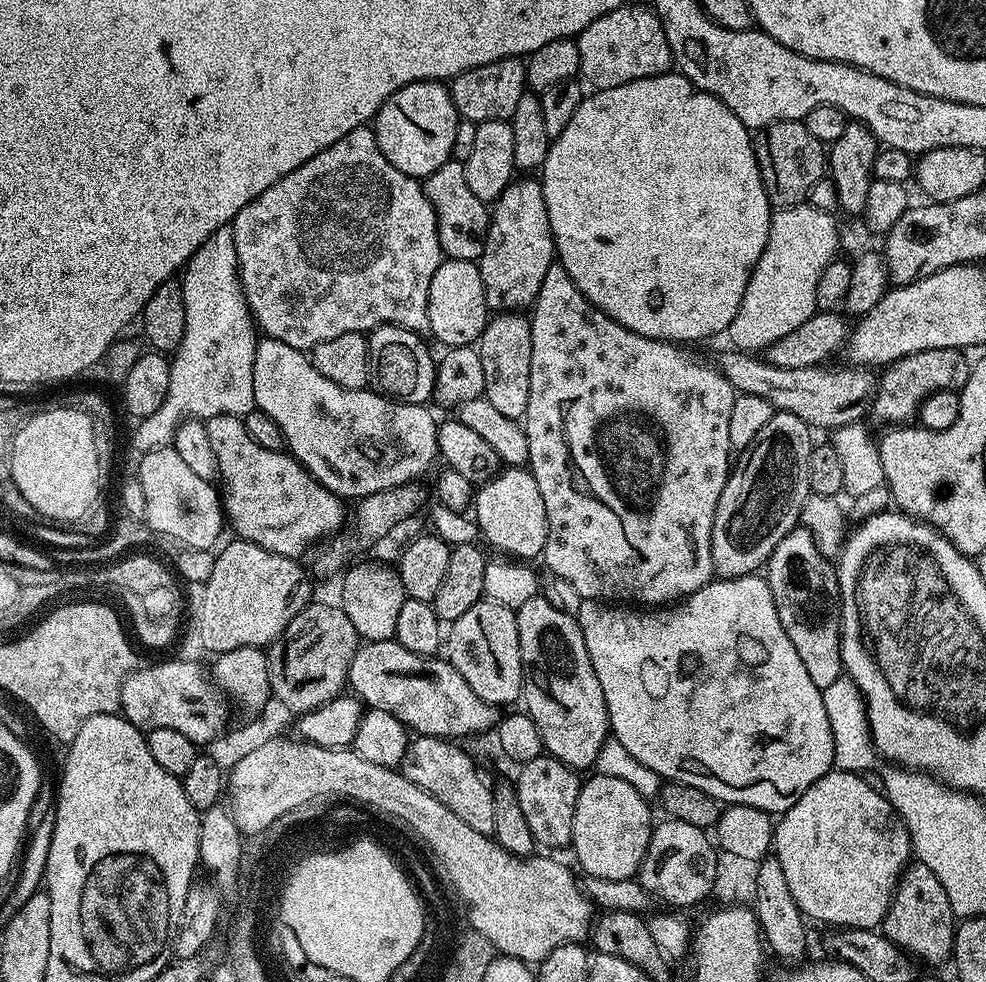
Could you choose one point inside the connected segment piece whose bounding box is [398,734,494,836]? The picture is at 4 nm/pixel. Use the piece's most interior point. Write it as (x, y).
(437, 765)

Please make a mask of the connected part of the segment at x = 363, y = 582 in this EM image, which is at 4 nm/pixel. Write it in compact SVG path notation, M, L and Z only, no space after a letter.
M353 563L341 577L342 588L340 590L340 607L353 623L355 632L363 641L384 641L395 637L399 611L402 610L402 602L407 599L402 586L400 573L395 567L382 566L380 564Z

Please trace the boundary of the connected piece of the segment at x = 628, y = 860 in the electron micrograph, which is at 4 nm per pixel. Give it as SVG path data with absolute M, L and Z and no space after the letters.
M592 774L580 786L578 802L574 806L574 830L570 852L580 863L584 876L631 880L640 871L640 864L652 837L654 819L649 801L634 786L622 782L622 778L610 778Z

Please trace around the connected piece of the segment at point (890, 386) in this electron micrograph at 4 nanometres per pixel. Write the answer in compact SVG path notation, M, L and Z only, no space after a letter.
M958 348L922 350L887 365L878 376L876 396L870 409L871 419L883 426L904 426L915 421L927 396L942 390L954 392L963 388L970 371L970 360L964 356L967 355Z

